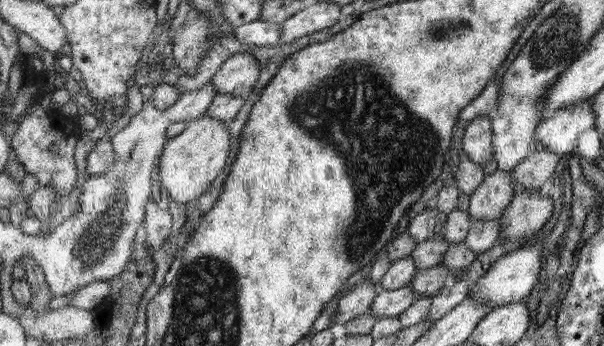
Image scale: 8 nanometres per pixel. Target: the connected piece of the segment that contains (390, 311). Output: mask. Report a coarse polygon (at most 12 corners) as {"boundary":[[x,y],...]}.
{"boundary":[[412,287],[383,289],[373,300],[376,318],[398,317],[420,298]]}

